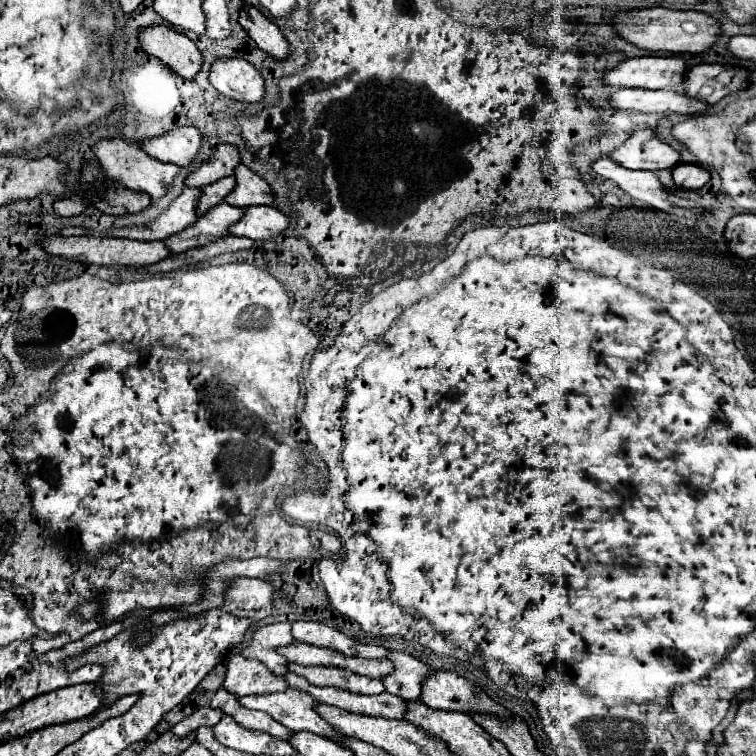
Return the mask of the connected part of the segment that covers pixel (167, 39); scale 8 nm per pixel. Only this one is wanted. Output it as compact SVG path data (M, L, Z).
M166 25L146 27L138 35L140 47L170 65L184 79L192 79L202 65L202 55L194 41L190 41L184 33L172 31Z

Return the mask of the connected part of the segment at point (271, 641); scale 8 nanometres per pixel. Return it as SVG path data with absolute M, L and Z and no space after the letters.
M272 623L262 625L252 633L252 641L248 641L240 653L248 659L256 659L264 663L274 675L284 675L288 671L288 661L276 653L276 647L292 643L290 623Z

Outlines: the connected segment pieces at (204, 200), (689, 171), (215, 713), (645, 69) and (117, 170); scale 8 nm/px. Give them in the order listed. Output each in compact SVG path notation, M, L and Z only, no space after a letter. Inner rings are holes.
M224 177L218 179L216 183L210 183L208 187L200 187L200 203L196 203L196 213L204 215L210 207L224 203L224 197L234 189L236 179L234 177Z
M680 163L672 169L672 177L678 185L686 189L700 189L710 181L710 173L700 167L700 165L690 165L690 163Z
M200 707L198 711L194 711L190 717L182 719L180 723L176 723L170 731L178 737L186 737L190 731L196 731L200 725L206 727L214 727L218 721L222 719L222 711L220 709L212 709L212 707Z
M680 55L670 57L638 57L616 65L604 73L608 85L648 87L648 89L678 89L684 81L688 61Z
M112 137L112 139L100 139L94 145L94 155L96 159L102 163L102 167L106 169L106 173L118 181L122 181L122 185L126 185L128 189L134 191L144 191L148 193L154 201L162 199L166 195L166 189L170 187L170 183L174 181L178 167L172 163L160 163L160 159L152 159L150 155L146 155L136 143L126 141L122 137Z

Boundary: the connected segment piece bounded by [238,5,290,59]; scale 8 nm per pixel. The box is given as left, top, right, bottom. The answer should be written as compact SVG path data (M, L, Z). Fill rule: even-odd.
M244 5L240 9L238 23L258 43L258 47L262 51L274 55L276 59L286 59L290 55L288 41L284 39L284 35L280 33L280 29L268 17L264 17L256 7Z

